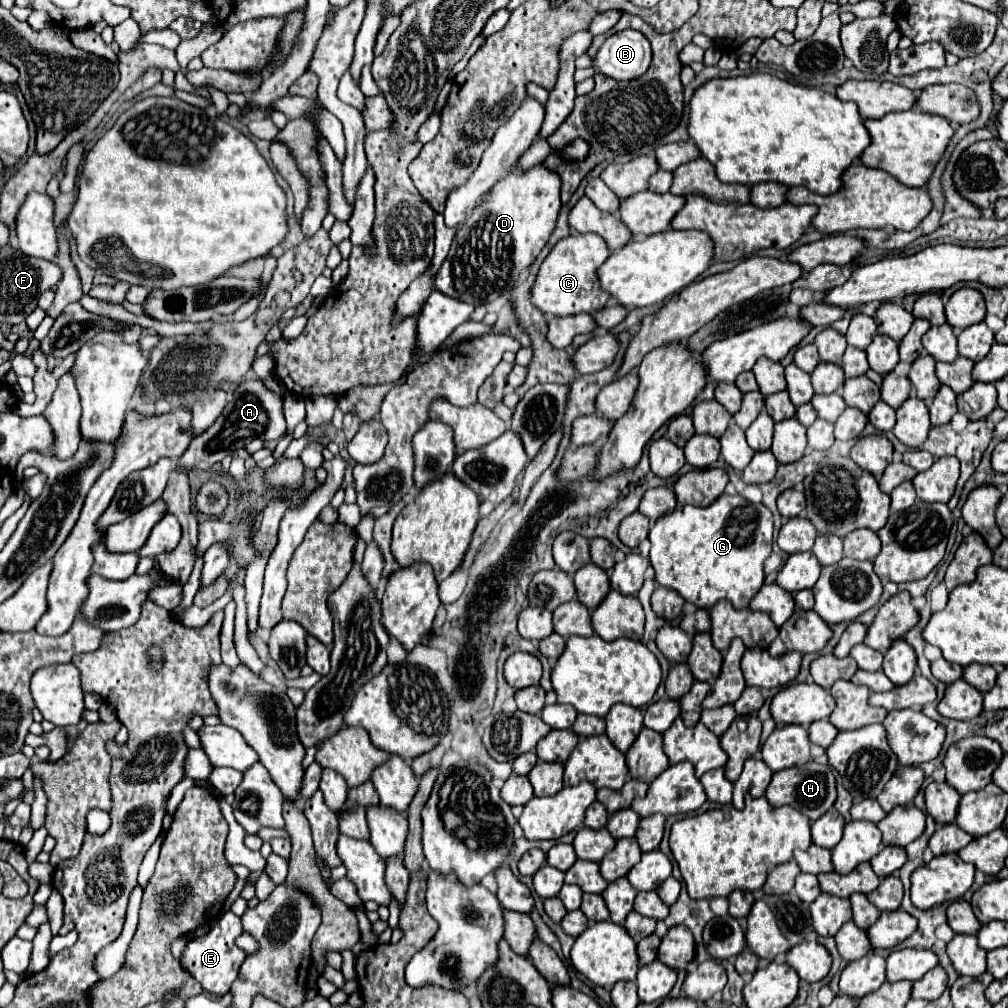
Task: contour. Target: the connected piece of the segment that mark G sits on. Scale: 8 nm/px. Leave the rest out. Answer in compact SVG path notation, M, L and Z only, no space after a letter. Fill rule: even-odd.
M722 494L706 508L682 506L664 518L658 518L648 534L648 540L652 542L650 564L656 570L656 582L676 590L684 600L698 608L712 608L722 598L730 600L736 610L748 608L750 600L764 584L764 562L772 552L772 532L772 512L764 504L746 502L738 494Z

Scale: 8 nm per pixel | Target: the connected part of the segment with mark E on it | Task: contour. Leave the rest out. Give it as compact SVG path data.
M230 910L224 912L220 922L216 922L204 936L198 936L198 938L192 938L190 942L186 942L184 952L180 956L180 966L186 972L190 972L206 992L210 992L214 996L224 996L230 990L230 984L236 980L238 968L246 958L246 952L236 946L236 938L240 934L242 934L240 918Z

